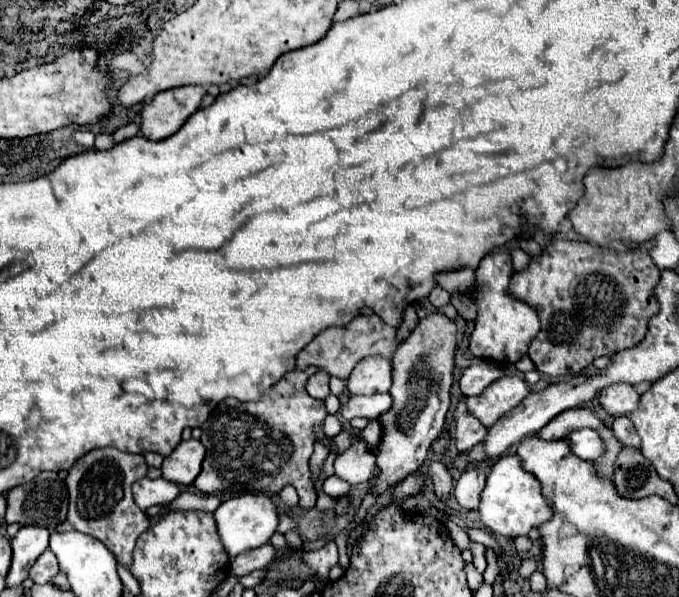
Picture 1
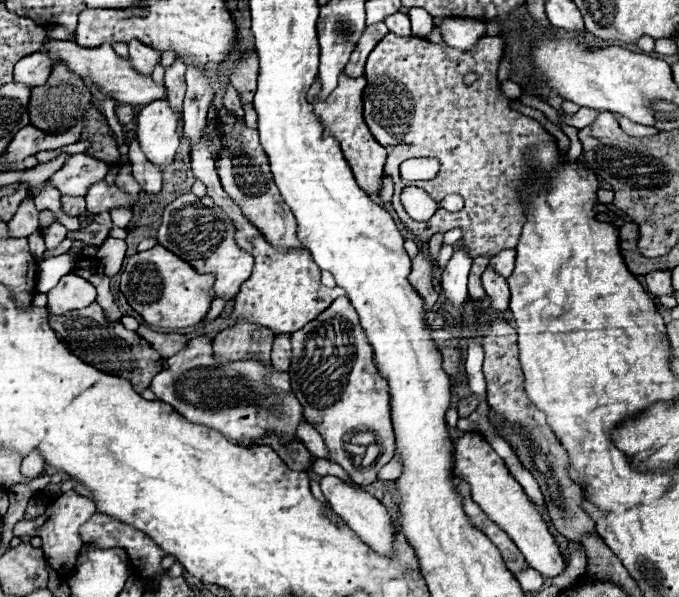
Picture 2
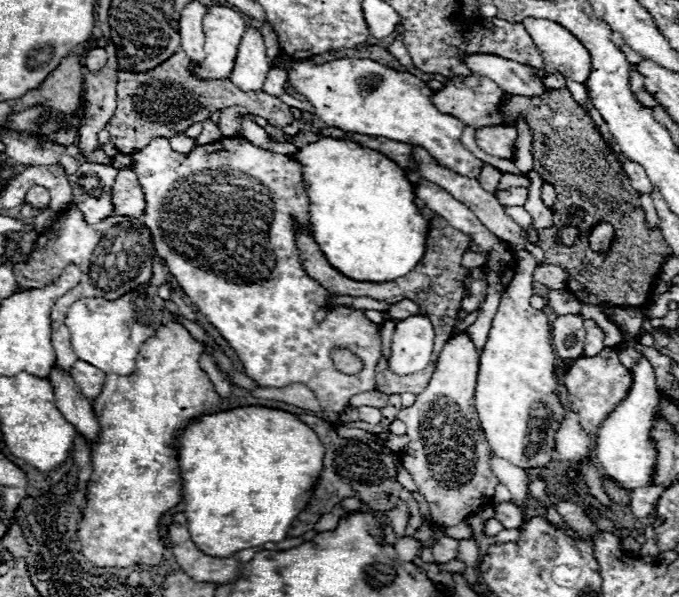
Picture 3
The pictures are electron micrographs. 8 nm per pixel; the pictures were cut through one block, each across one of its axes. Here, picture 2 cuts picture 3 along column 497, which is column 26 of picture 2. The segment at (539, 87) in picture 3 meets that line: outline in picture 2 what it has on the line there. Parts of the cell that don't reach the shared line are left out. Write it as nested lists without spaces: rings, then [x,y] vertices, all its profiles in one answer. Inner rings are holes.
[[[46,52],[28,54],[26,58],[22,58],[16,64],[14,80],[16,82],[26,82],[30,86],[40,86],[50,76],[52,66],[54,66],[54,60],[50,60],[50,56]]]

